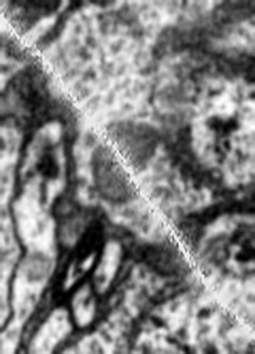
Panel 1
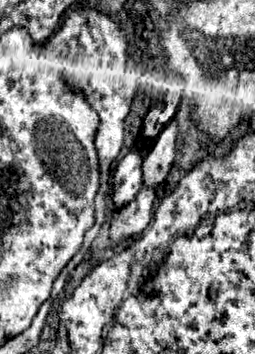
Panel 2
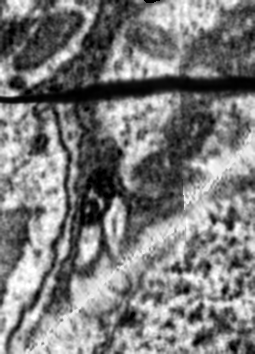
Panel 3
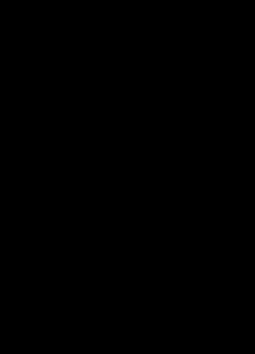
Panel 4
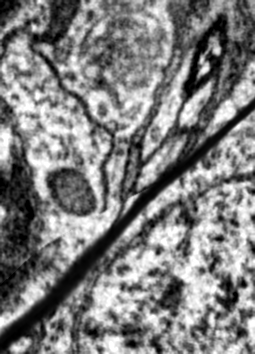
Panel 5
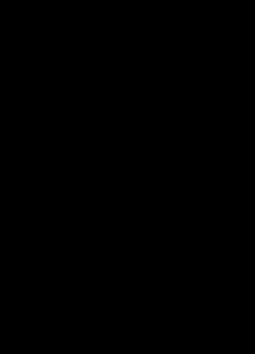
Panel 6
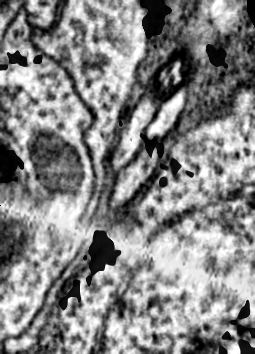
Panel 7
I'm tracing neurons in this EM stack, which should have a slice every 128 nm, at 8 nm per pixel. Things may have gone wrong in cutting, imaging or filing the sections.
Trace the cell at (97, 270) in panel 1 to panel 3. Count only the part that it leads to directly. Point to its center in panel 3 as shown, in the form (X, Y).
(115, 222)

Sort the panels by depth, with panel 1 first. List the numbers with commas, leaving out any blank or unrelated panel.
1, 3, 2, 7, 5

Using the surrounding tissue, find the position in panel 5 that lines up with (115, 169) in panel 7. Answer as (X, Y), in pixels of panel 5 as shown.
(123, 190)

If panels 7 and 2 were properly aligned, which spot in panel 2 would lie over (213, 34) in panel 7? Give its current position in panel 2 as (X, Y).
(213, 36)

